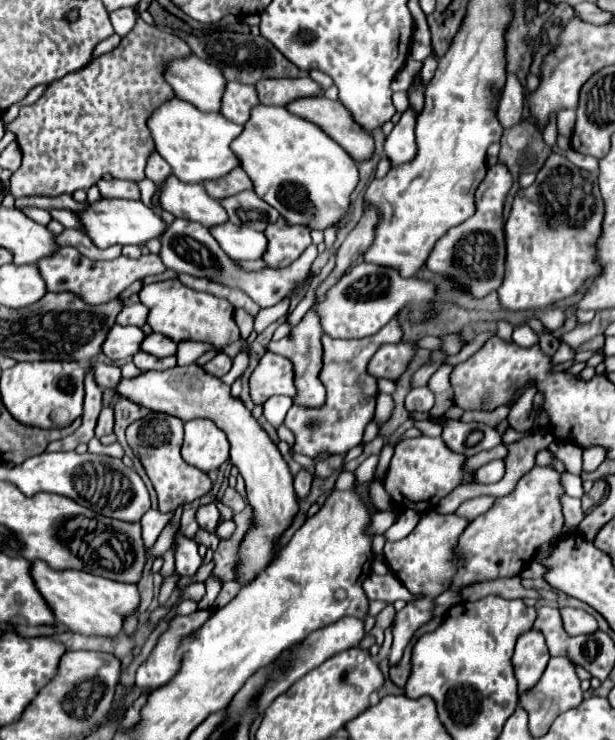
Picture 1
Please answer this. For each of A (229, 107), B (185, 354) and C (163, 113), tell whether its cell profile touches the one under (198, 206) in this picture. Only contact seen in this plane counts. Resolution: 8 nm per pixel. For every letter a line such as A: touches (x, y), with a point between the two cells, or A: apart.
A: apart
B: apart
C: touches (186, 182)

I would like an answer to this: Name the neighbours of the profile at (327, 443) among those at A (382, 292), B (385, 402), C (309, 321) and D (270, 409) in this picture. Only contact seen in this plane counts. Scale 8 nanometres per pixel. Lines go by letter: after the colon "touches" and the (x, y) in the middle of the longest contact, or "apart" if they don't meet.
A: touches (361, 337)
B: touches (375, 405)
C: touches (318, 379)
D: touches (287, 413)

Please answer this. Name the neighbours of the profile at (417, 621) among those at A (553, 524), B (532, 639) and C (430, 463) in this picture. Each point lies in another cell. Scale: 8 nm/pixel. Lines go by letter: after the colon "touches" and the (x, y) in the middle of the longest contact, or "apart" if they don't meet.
A: touches (461, 556)
B: apart
C: touches (428, 510)

